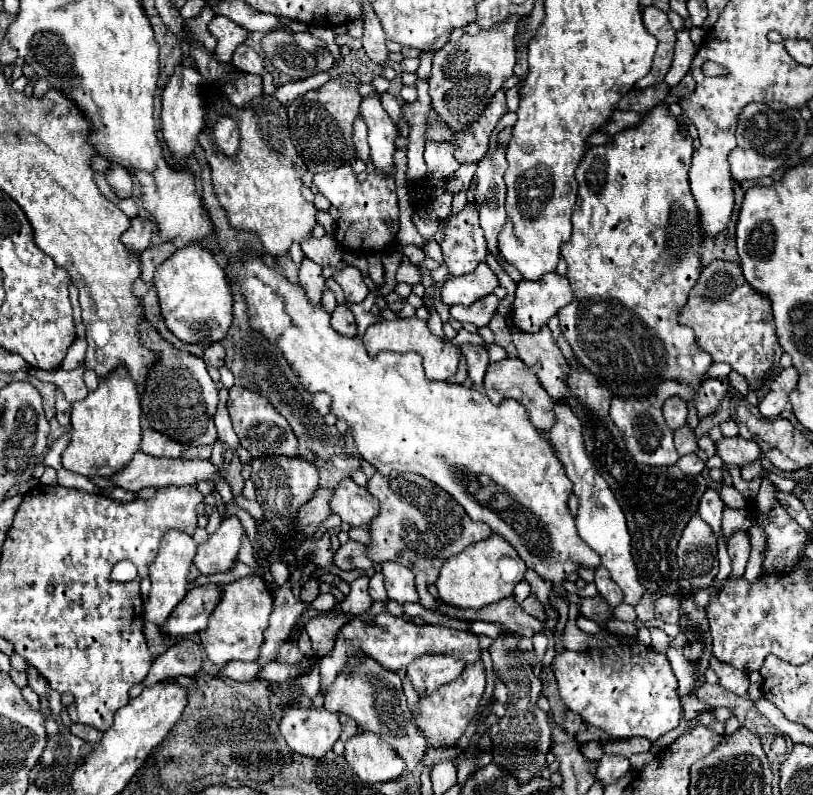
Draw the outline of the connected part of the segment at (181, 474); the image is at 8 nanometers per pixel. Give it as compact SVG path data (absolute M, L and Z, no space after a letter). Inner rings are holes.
M141 451L133 455L133 461L117 473L117 477L109 477L117 487L127 491L141 491L145 487L167 487L167 485L197 485L197 481L207 481L217 471L217 467L211 461L185 461L185 459L165 459L165 457L149 457Z

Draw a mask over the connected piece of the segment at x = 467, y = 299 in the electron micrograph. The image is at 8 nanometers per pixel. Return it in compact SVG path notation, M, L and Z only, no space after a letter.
M481 263L473 273L461 277L449 277L441 289L441 303L453 305L473 305L477 299L493 293L497 287L497 277L487 263Z

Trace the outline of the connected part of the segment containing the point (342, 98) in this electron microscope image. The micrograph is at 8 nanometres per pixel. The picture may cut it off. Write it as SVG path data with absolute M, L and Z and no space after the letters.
M351 73L339 75L327 81L323 87L315 91L307 91L305 95L297 97L287 107L291 141L309 171L321 173L321 171L335 169L343 163L349 163L349 159L355 155L351 127L355 117L359 115L359 103L361 103L357 87L359 81Z

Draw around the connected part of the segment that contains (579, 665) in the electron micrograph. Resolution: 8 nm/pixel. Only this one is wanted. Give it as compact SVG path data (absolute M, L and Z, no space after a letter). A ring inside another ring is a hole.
M603 595L581 599L577 611L583 617L597 621L601 627L597 637L605 633L605 645L597 645L597 649L585 649L579 653L561 653L553 661L559 695L567 709L579 713L585 723L603 729L615 741L645 737L653 743L661 735L675 729L681 721L681 705L677 695L677 679L667 663L667 657L637 637L619 637L605 631L613 611L609 609Z

